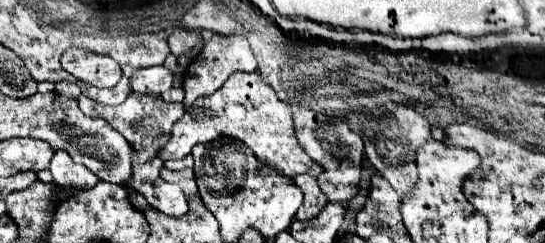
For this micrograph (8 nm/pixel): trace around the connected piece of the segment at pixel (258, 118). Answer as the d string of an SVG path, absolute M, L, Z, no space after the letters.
M259 71L233 73L225 81L225 85L217 89L211 97L197 99L195 107L187 109L187 113L173 125L171 139L159 155L163 159L183 159L191 153L193 145L209 143L219 137L235 137L245 141L255 151L259 161L275 165L281 173L287 175L319 175L323 169L321 165L311 161L311 157L307 157L307 153L303 153L301 145L295 141L291 105L277 97L273 87L261 79Z

